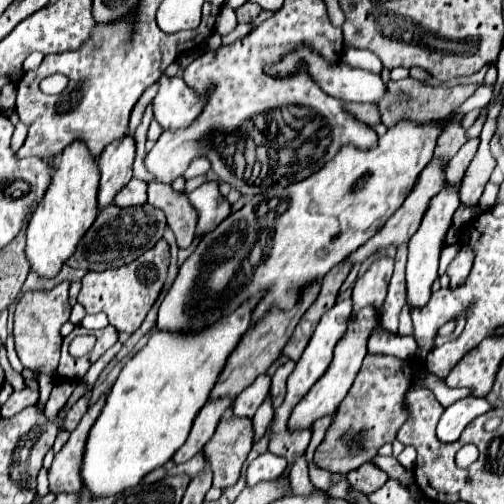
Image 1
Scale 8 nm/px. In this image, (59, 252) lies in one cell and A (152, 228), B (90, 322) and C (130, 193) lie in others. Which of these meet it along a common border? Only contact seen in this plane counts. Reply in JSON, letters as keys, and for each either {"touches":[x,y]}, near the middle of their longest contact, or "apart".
{"A":{"touches":[81,237]},"B":"apart","C":"apart"}

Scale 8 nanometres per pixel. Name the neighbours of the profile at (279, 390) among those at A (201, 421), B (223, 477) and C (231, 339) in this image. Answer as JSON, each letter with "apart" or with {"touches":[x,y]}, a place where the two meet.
{"A":"apart","B":"apart","C":"apart"}

